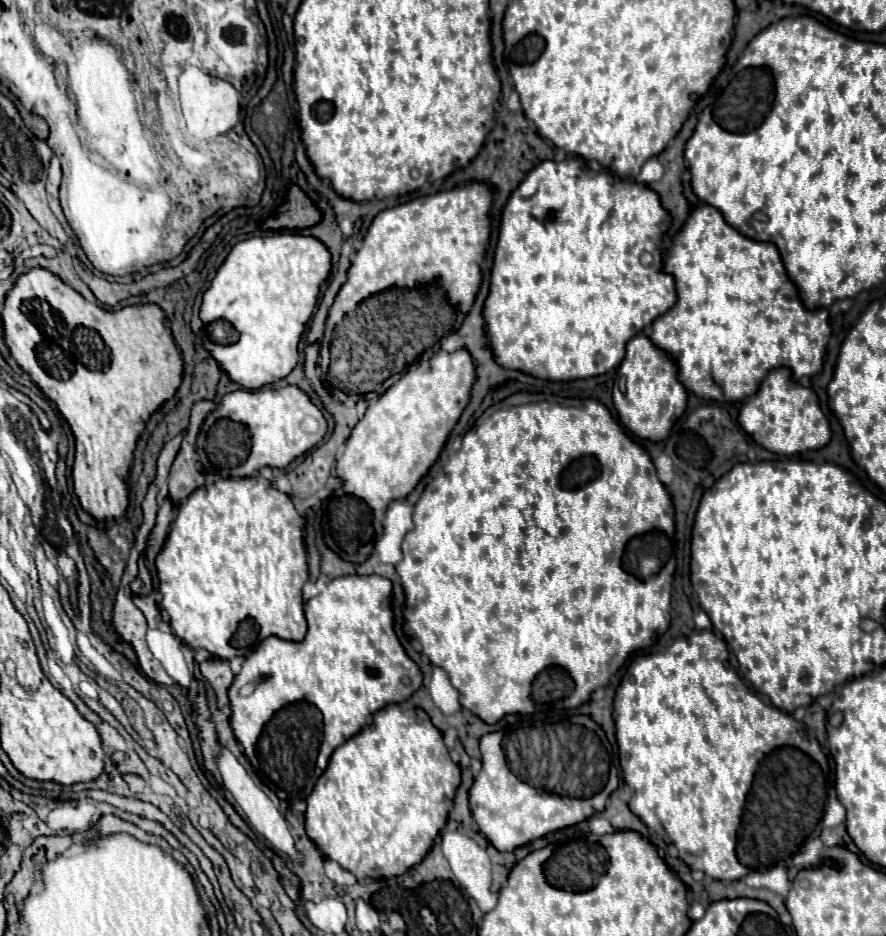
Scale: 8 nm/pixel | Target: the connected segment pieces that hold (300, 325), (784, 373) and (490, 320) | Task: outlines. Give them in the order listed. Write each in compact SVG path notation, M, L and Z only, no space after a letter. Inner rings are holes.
M277 234L277 236L255 236L247 238L233 246L225 262L219 266L211 286L203 294L199 316L205 324L215 320L227 320L239 334L239 338L231 344L213 344L205 350L215 358L219 368L229 376L231 382L241 384L245 390L259 390L265 384L273 384L285 378L297 364L299 352L297 344L303 334L305 322L311 318L319 286L325 282L331 270L331 254L327 252L325 244L311 236L299 234Z
M777 368L769 372L765 382L759 384L759 390L743 404L739 412L739 426L763 448L775 454L799 454L805 450L823 448L829 438L829 422L819 408L819 400L813 390L795 386L791 380L791 370Z
M567 160L567 162L541 162L533 172L525 176L525 180L517 186L517 190L511 192L499 224L499 240L495 246L495 258L491 268L491 286L489 296L483 306L483 318L485 318L485 334L489 338L489 348L493 352L493 360L501 364L507 370L519 370L525 374L531 374L533 378L541 380L553 380L553 382L565 382L565 380L581 380L581 378L593 378L601 376L607 370L621 364L625 356L625 344L633 336L641 334L643 328L647 328L657 316L665 314L677 300L673 278L665 272L661 272L661 250L659 242L665 230L671 224L671 216L661 208L659 196L649 190L643 184L627 182L615 178L615 182L601 172L589 172L585 170L581 160Z

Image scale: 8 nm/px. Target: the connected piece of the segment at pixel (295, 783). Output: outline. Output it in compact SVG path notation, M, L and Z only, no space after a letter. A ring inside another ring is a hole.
M343 576L343 578L335 578L333 582L327 584L327 588L315 596L313 600L309 600L305 604L305 616L307 616L307 636L301 642L289 642L289 640L279 640L275 636L265 638L259 648L247 656L247 660L241 666L241 672L235 676L233 684L229 686L229 704L231 704L231 728L233 734L237 738L237 742L243 746L243 754L249 760L253 772L259 776L259 780L277 794L279 800L287 800L287 802L295 802L295 800L305 800L317 778L325 772L329 756L333 754L333 750L337 746L341 746L345 740L349 740L351 736L355 736L369 720L371 714L375 714L377 710L385 708L387 704L401 704L403 700L407 700L411 694L415 694L421 686L421 672L415 666L415 662L405 654L401 642L397 640L395 632L393 632L393 612L391 612L391 580L383 578L383 576ZM247 684L255 684L255 690L249 696L239 696L239 688L247 686Z

